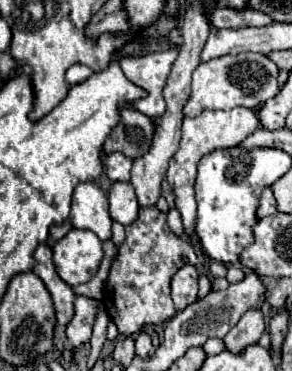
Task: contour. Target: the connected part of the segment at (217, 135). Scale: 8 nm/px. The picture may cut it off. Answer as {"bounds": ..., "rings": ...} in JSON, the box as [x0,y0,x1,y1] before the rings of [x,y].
{"bounds":[166,108,258,232],"rings":[[[232,108],[232,110],[204,110],[196,118],[184,116],[182,124],[182,140],[178,152],[170,158],[166,178],[176,194],[176,208],[182,214],[184,220],[184,232],[194,232],[194,220],[196,220],[196,200],[194,200],[194,180],[196,180],[196,166],[202,160],[202,156],[218,150],[218,148],[234,148],[238,146],[248,134],[252,134],[258,128],[258,118],[254,110],[250,108]]]}

